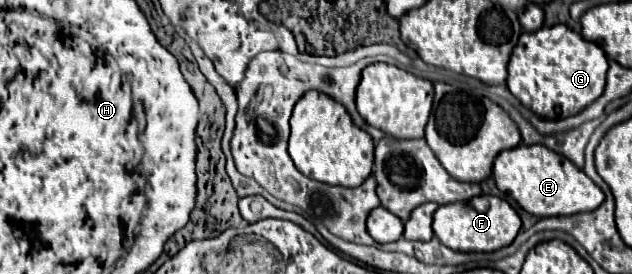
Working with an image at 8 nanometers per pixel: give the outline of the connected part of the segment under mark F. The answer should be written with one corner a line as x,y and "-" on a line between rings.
475,196
459,204
439,206
433,214
433,232
435,236
449,246
451,250
463,252
495,252
503,246
509,246
521,228
521,218
511,208
509,202
497,196

